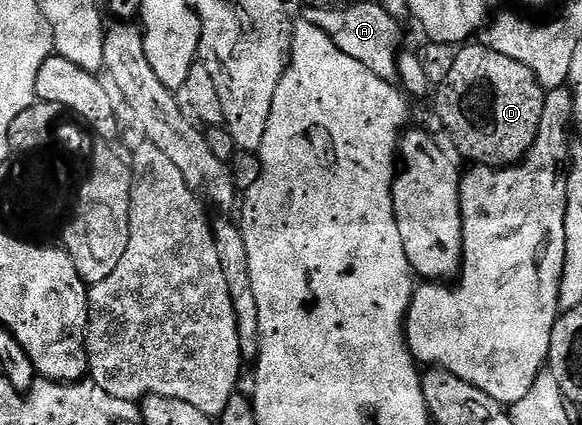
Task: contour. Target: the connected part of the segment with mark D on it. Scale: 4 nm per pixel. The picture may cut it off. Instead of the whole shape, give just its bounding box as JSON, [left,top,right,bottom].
[433,44,547,168]

